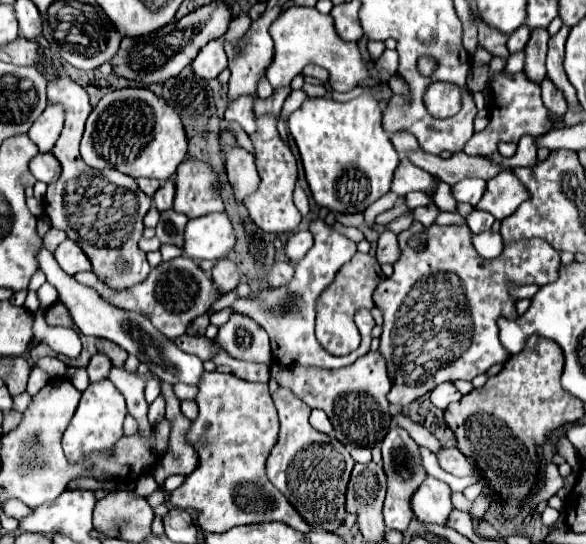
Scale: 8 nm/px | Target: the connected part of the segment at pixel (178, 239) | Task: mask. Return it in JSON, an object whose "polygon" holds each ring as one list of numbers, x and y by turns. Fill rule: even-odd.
{"polygon":[[168,209,162,213,158,225,156,225,156,237,162,243,170,243,176,247,184,245,184,227,188,223,188,217,182,213,176,213,174,209]]}

